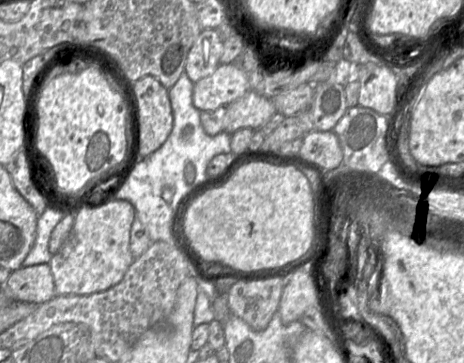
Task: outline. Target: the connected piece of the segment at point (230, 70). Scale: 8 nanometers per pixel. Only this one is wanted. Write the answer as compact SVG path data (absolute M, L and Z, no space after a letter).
M233 63L219 64L211 75L194 83L192 102L199 111L214 111L241 98L249 90L249 73Z

